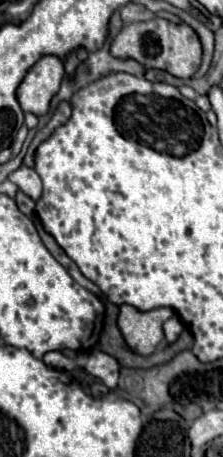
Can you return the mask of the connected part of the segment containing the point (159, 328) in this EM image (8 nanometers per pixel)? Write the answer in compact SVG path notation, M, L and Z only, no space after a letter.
M123 304L119 310L117 326L131 352L139 356L149 356L163 340L163 322L173 314L175 312L171 308L155 308L151 312L139 312L133 306Z

